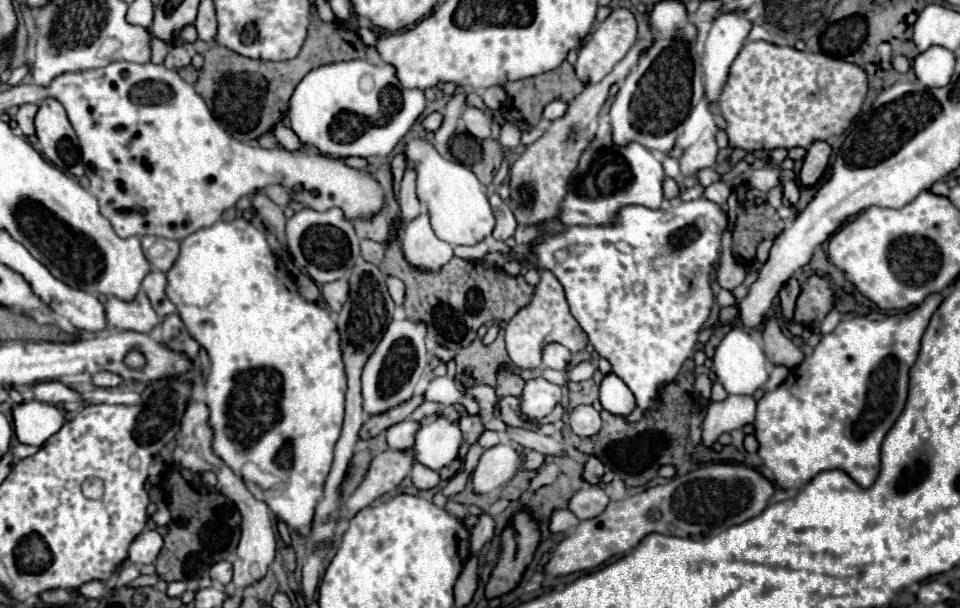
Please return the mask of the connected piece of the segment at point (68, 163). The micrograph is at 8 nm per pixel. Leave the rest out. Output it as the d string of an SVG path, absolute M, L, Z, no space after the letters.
M55 98L41 102L35 116L35 134L41 144L43 156L55 164L55 168L69 172L81 162L81 150L77 134L67 120L65 108Z

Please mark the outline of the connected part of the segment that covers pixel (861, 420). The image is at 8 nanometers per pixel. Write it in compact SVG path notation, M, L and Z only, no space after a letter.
M943 294L927 296L919 308L889 316L883 320L851 318L821 338L811 356L791 370L787 380L757 402L755 436L759 440L759 456L767 468L773 470L775 482L781 488L801 488L823 470L845 470L859 486L869 488L879 476L879 450L885 434L899 418L909 384L909 368L917 360L921 336L941 304Z

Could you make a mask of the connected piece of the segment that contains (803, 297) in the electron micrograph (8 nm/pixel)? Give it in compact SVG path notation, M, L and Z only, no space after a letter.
M813 274L801 284L801 294L795 304L793 322L811 328L819 324L835 306L835 292L827 278Z

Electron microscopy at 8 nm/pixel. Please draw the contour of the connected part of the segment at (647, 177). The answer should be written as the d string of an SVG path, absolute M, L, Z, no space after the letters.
M597 136L583 152L575 174L569 180L569 192L561 206L561 222L565 226L599 226L615 224L619 208L641 204L647 208L659 208L663 202L663 164L661 160L641 144L615 146L611 136Z

